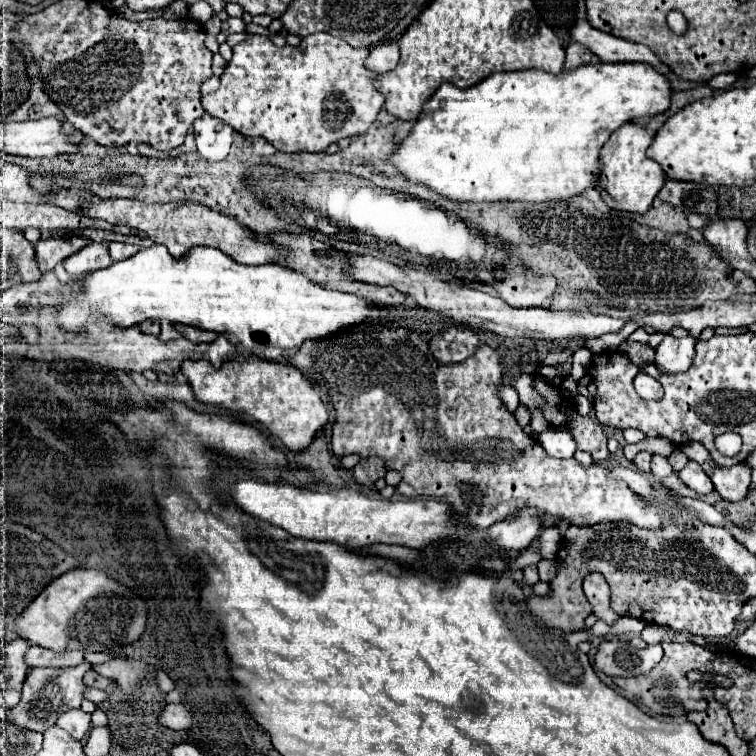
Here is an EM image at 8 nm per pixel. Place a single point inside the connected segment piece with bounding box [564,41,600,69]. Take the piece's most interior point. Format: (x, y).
(576, 54)

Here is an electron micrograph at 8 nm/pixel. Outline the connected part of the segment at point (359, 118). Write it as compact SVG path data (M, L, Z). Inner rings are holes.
M328 33L304 37L300 49L290 45L276 47L268 37L248 35L244 43L234 47L234 57L220 77L220 87L202 97L202 107L208 115L224 121L240 135L248 139L260 137L282 153L320 153L342 137L366 133L384 107L384 95L372 85L376 73L364 67L368 53L368 49L354 49Z

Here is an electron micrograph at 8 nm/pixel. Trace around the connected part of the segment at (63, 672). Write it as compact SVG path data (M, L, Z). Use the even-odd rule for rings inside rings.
M82 661L80 665L74 665L74 667L30 667L24 681L22 699L14 707L14 715L10 717L10 721L18 723L18 727L44 733L48 727L56 723L58 715L62 715L68 709L80 707L82 693L84 693L82 677L88 669L90 669L88 661Z

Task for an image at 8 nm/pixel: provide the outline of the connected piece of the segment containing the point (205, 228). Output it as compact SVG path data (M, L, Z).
M106 199L106 201L88 201L82 203L80 209L82 215L92 219L104 219L108 223L124 223L130 229L138 229L146 233L146 239L142 239L144 245L152 243L164 243L174 257L182 257L190 247L206 245L220 249L230 259L242 265L262 265L262 263L278 263L286 259L286 249L274 247L270 241L256 241L250 237L250 231L242 227L234 217L226 217L222 213L216 213L208 207L194 205L194 203L144 203L138 199Z

